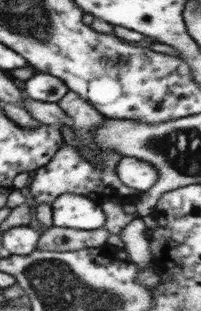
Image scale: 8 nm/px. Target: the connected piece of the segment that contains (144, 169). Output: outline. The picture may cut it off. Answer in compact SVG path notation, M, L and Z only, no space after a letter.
M122 156L116 174L126 187L142 193L151 190L160 177L153 164L133 156Z

